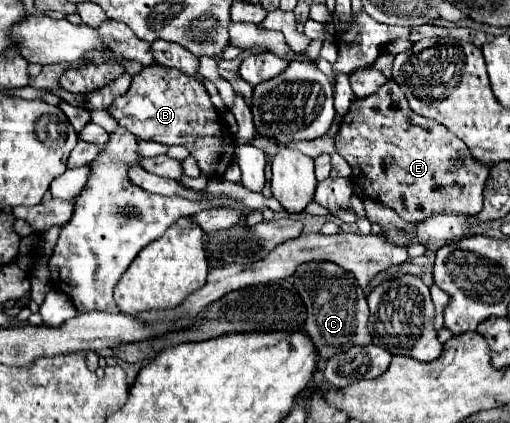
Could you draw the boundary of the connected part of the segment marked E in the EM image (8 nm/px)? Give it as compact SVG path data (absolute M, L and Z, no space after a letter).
M387 81L371 97L353 101L349 113L341 121L335 145L337 153L351 165L351 181L357 189L363 191L365 197L393 209L405 221L423 221L437 213L477 215L483 207L483 189L489 177L489 167L481 167L481 163L471 159L465 143L449 133L447 127L409 111L407 99L395 81Z

